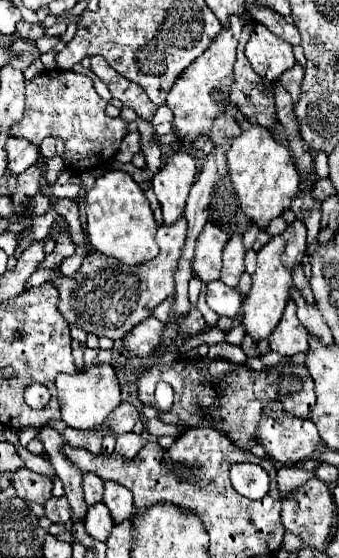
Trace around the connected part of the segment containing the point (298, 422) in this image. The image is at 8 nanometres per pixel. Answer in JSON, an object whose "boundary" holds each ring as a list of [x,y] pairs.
{"boundary":[[[267,402],[267,406],[263,406],[259,428],[255,430],[255,440],[265,448],[267,456],[271,456],[275,462],[283,466],[297,464],[311,458],[311,454],[317,450],[321,442],[315,424],[307,418],[295,418],[293,414],[287,414],[281,402]]]}

